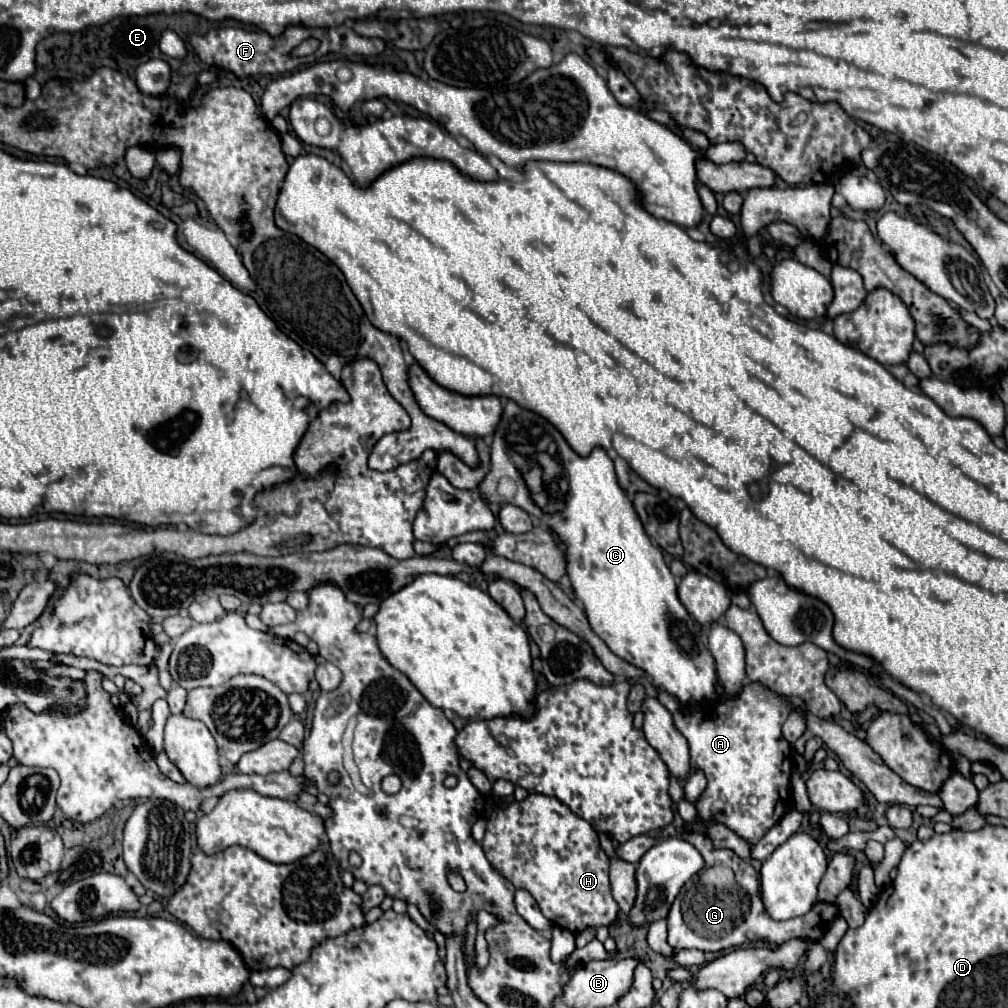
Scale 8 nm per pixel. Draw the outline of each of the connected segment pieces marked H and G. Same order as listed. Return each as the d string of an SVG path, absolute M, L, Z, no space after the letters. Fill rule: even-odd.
M529 795L523 803L497 807L487 819L487 831L481 841L489 863L503 873L517 889L527 889L543 915L561 929L579 933L585 927L611 925L619 913L619 905L611 895L609 883L609 857L599 847L597 831L581 817L571 813L567 805L547 795Z
M683 833L687 839L705 859L705 871L717 863L727 865L735 873L735 885L727 885L727 889L719 887L705 887L701 877L689 879L679 895L675 897L669 915L667 915L667 943L675 949L699 949L699 951L725 951L731 947L741 947L749 943L765 943L765 945L783 945L789 939L807 939L807 941L821 941L827 933L827 927L837 919L839 909L835 903L815 903L813 909L801 917L789 921L773 921L761 901L759 893L759 879L755 869L749 861L739 859L729 849L715 849L711 841L701 833Z

